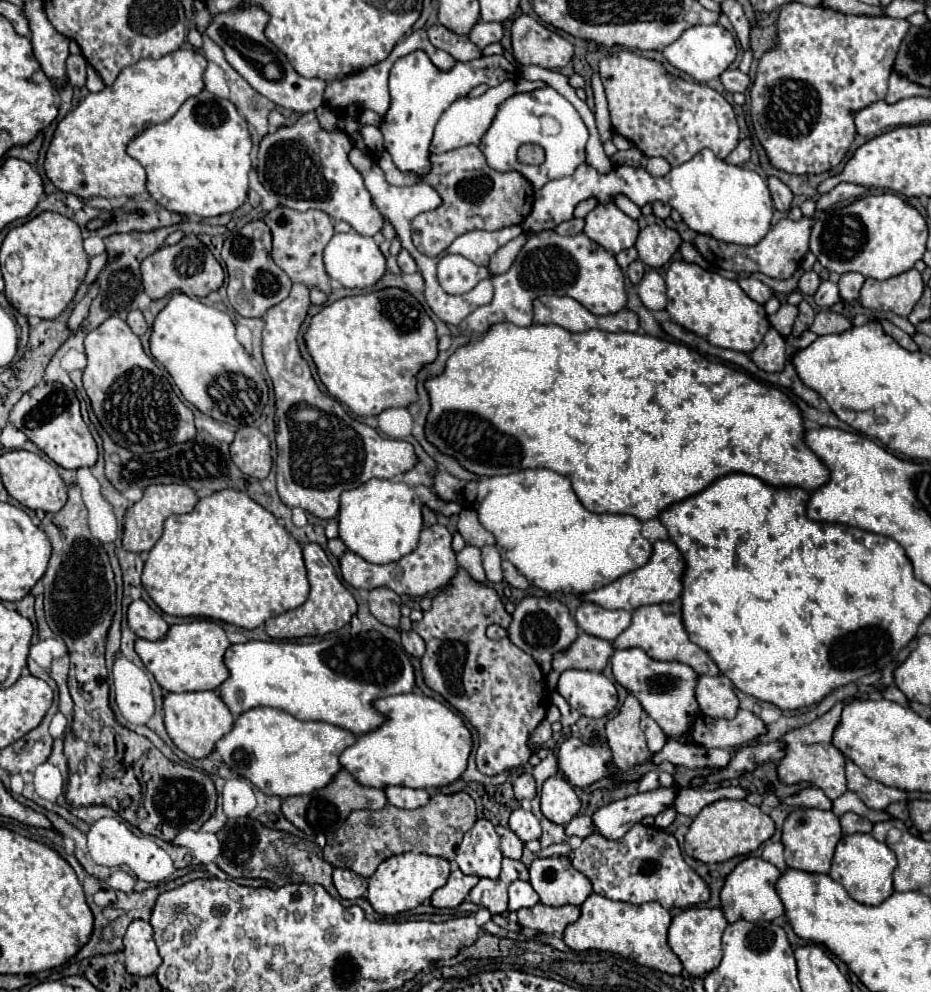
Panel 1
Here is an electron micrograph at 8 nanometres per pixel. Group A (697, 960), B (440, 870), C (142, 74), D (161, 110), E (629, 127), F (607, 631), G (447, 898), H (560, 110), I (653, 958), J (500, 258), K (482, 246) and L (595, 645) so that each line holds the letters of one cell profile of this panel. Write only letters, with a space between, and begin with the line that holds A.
A
B
C D
E
F
G
H
I
J
K
L

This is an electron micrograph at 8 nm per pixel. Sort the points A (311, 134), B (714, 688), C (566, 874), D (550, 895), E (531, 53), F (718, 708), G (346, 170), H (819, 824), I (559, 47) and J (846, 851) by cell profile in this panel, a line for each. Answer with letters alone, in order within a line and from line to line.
A G
B F
C D
E I
H
J

